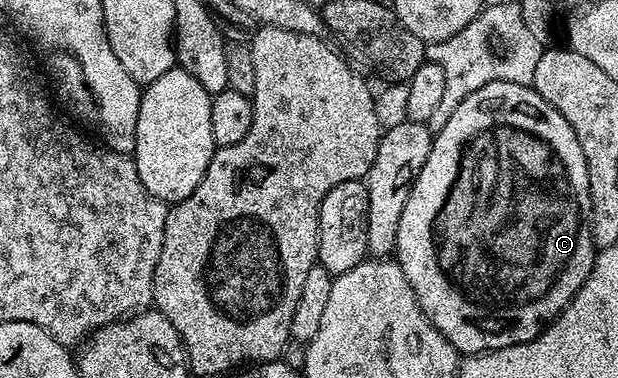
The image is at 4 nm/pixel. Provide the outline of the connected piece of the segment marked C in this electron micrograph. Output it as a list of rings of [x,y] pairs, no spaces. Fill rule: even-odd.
[[[494,82],[485,84],[485,88],[477,88],[461,104],[457,104],[457,112],[449,116],[445,128],[431,139],[429,160],[425,160],[425,168],[417,176],[413,188],[409,192],[409,200],[405,200],[405,212],[401,212],[401,224],[397,224],[397,244],[394,257],[401,272],[405,272],[405,280],[413,288],[417,296],[417,304],[425,312],[425,316],[453,344],[460,355],[484,354],[487,350],[509,348],[513,344],[525,344],[533,340],[547,329],[552,320],[577,296],[581,284],[589,276],[595,263],[597,247],[591,235],[591,197],[589,196],[589,172],[585,168],[585,156],[581,152],[581,144],[577,144],[577,136],[573,128],[548,104],[531,86],[522,86],[512,82]]]

